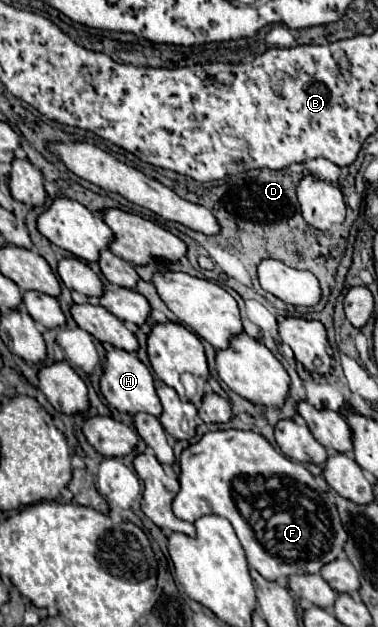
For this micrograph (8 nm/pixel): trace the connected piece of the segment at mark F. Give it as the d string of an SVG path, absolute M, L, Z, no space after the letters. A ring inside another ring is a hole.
M223 429L223 431L209 431L209 433L205 433L199 443L187 447L187 449L181 453L181 475L179 475L179 483L181 483L181 491L179 491L177 497L173 499L173 513L175 513L175 517L179 517L179 519L183 519L183 521L189 521L189 523L195 523L195 521L197 521L199 517L203 517L203 515L221 515L221 517L225 517L225 519L233 525L233 529L235 529L235 533L237 533L237 537L239 537L239 541L241 541L241 545L243 545L243 549L245 549L245 553L247 553L249 567L255 569L255 571L259 571L259 575L263 575L267 581L285 581L285 579L291 577L291 575L305 575L305 573L311 573L311 575L313 575L313 573L319 573L323 565L327 565L327 563L331 563L331 561L343 557L343 545L345 545L345 541L347 541L347 533L345 533L345 529L343 529L341 517L339 517L339 513L337 513L337 507L329 501L327 493L319 487L317 479L305 469L305 465L293 463L293 461L287 459L283 453L277 453L277 451L269 445L269 441L267 441L263 435L255 433L255 431Z

